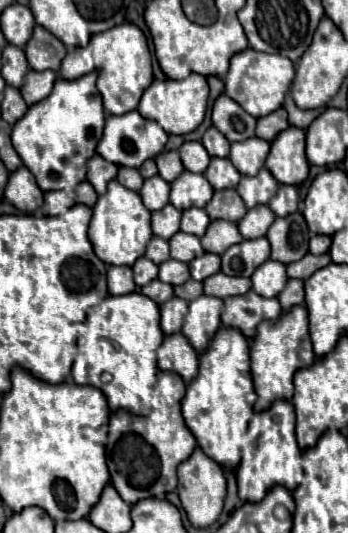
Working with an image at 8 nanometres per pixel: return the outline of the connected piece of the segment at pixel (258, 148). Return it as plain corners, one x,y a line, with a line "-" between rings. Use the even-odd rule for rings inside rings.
260,137
244,139
242,143
232,143
230,161
242,175
256,175
258,169
264,165
266,155
270,151
270,143

